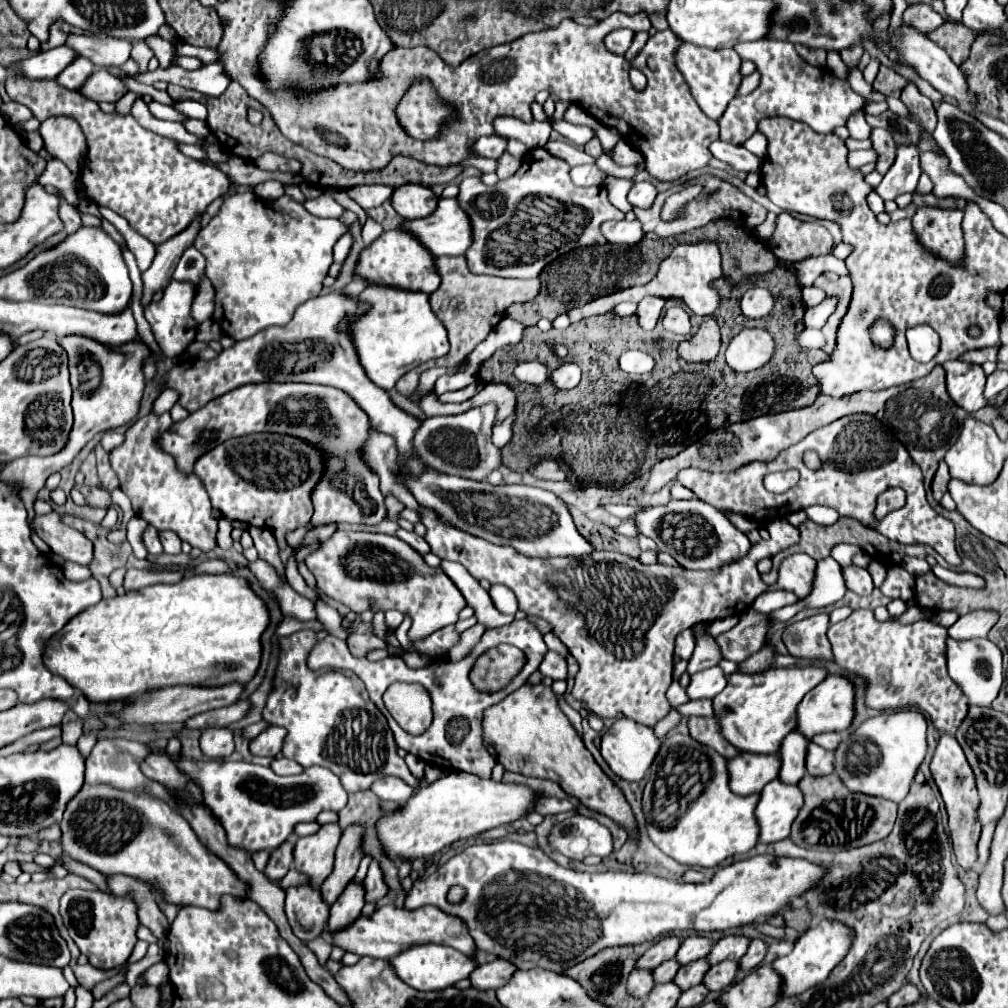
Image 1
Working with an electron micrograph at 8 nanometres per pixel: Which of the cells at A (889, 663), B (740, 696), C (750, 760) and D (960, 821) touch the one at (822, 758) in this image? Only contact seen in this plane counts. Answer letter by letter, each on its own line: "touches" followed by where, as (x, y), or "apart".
A: apart
B: apart
C: apart
D: apart

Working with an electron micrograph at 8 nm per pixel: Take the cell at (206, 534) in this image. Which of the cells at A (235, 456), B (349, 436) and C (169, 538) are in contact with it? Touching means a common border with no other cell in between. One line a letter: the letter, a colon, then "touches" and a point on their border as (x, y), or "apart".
A: touches (203, 487)
B: touches (171, 453)
C: touches (172, 531)

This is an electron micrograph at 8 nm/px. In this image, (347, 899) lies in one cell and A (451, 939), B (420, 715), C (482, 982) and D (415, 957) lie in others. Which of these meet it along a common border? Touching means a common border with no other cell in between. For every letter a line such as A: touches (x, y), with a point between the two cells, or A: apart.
A: touches (346, 925)
B: apart
C: apart
D: apart

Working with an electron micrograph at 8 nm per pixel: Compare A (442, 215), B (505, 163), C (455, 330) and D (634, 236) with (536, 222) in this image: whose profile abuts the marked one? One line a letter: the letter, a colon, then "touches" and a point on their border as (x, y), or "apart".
A: touches (468, 220)
B: touches (514, 173)
C: touches (494, 275)
D: touches (606, 221)

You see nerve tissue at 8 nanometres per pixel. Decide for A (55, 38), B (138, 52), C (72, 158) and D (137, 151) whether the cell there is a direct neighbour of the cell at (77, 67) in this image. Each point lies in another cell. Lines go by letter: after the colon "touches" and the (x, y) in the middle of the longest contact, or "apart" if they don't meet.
A: apart
B: apart
C: apart
D: touches (64, 87)

